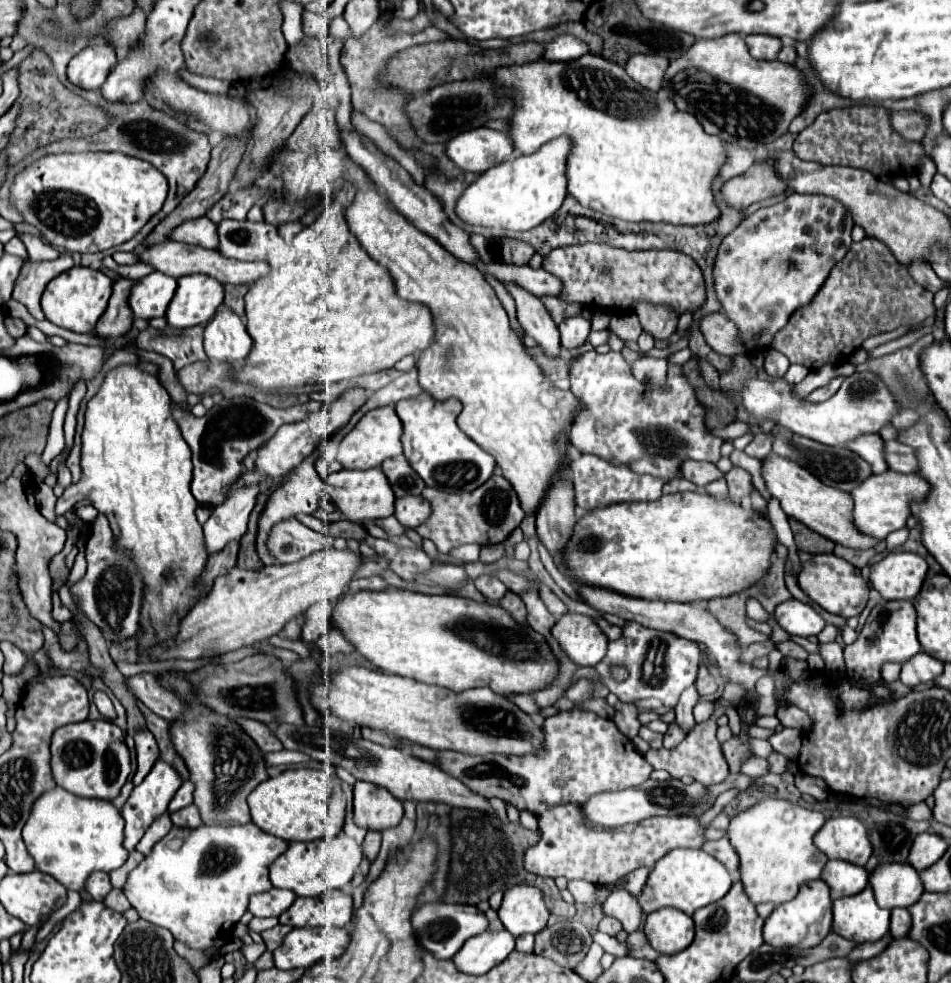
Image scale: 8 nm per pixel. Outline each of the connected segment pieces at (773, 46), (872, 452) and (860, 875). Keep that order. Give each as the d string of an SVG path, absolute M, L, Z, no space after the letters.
M763 34L745 36L745 42L749 46L751 56L757 60L775 60L777 52L783 46L783 42L777 36L763 36Z
M861 434L855 440L845 444L847 450L853 450L857 456L865 458L865 462L871 464L873 474L881 474L887 470L885 458L883 458L883 440L879 434Z
M829 860L821 878L825 878L825 882L829 884L833 898L857 894L869 882L869 874L863 866L853 866L851 862L841 860Z

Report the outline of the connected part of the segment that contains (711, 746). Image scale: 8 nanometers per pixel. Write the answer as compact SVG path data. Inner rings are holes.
M709 718L701 724L697 724L687 736L685 740L677 746L677 748L659 748L659 750L649 750L645 754L645 760L655 768L655 770L667 770L671 776L675 778L681 778L681 776L693 776L697 782L701 782L703 786L709 786L709 784L719 784L725 780L725 776L729 774L729 768L727 768L727 762L723 758L723 752L721 752L721 744L717 742L715 738L715 732L717 732L717 724L715 724L715 718Z

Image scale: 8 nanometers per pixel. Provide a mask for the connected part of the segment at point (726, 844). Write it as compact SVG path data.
M727 838L721 840L709 840L703 844L703 850L711 856L715 856L733 876L739 876L739 858Z

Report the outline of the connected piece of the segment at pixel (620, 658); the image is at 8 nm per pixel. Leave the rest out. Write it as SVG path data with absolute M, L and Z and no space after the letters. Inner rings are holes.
M627 622L623 626L621 638L609 642L609 650L605 658L595 666L599 674L599 682L609 688L621 702L633 702L643 698L659 698L665 708L673 710L679 702L679 696L685 688L693 686L697 668L701 662L701 648L697 642L681 638L673 632L645 628L637 622ZM611 664L625 664L629 670L629 678L625 682L615 682L609 676Z

